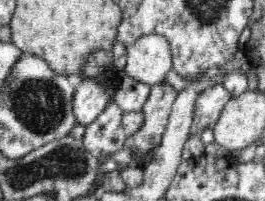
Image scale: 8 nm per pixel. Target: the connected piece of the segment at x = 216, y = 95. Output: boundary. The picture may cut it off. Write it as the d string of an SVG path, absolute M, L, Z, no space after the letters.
M215 84L205 89L196 100L191 134L200 134L205 128L213 129L222 110L232 98L232 94L222 85Z

